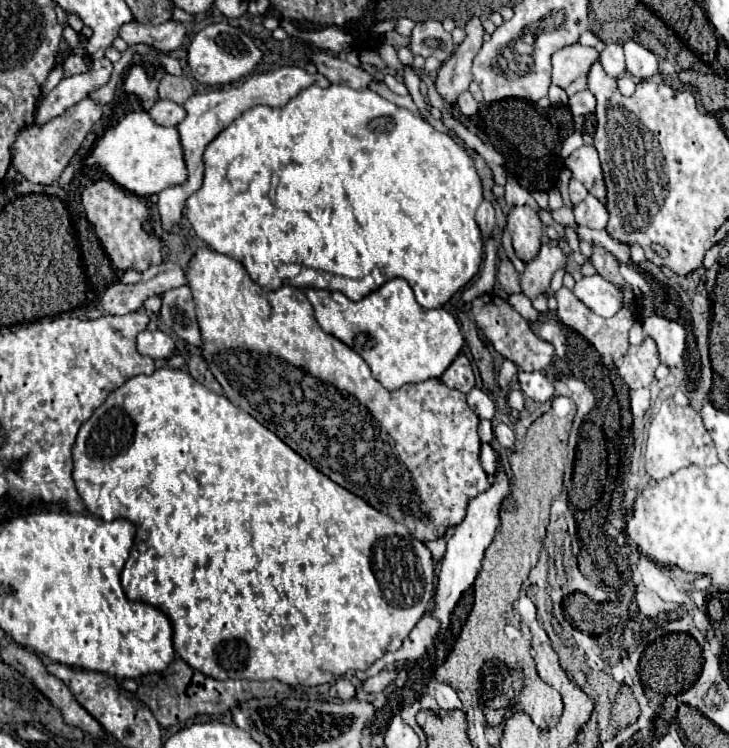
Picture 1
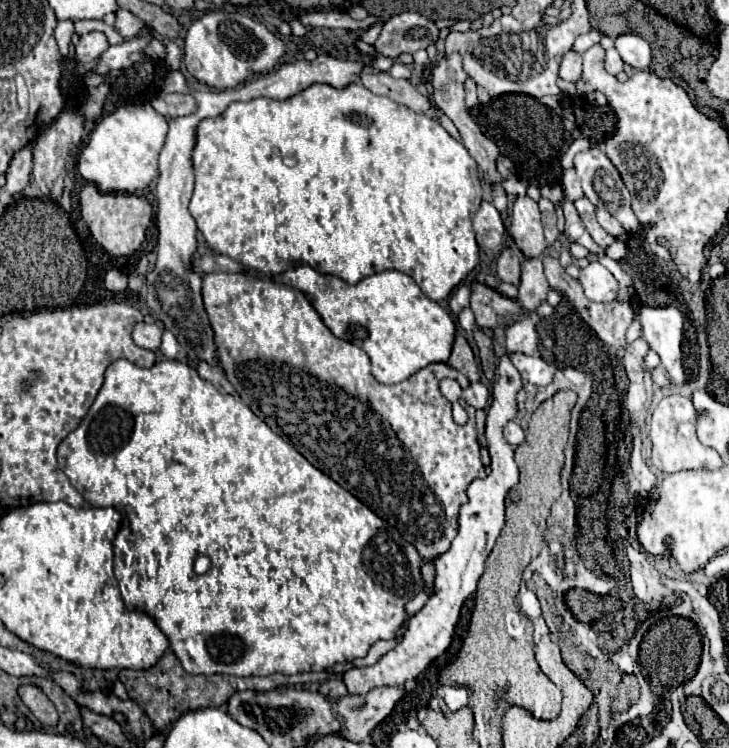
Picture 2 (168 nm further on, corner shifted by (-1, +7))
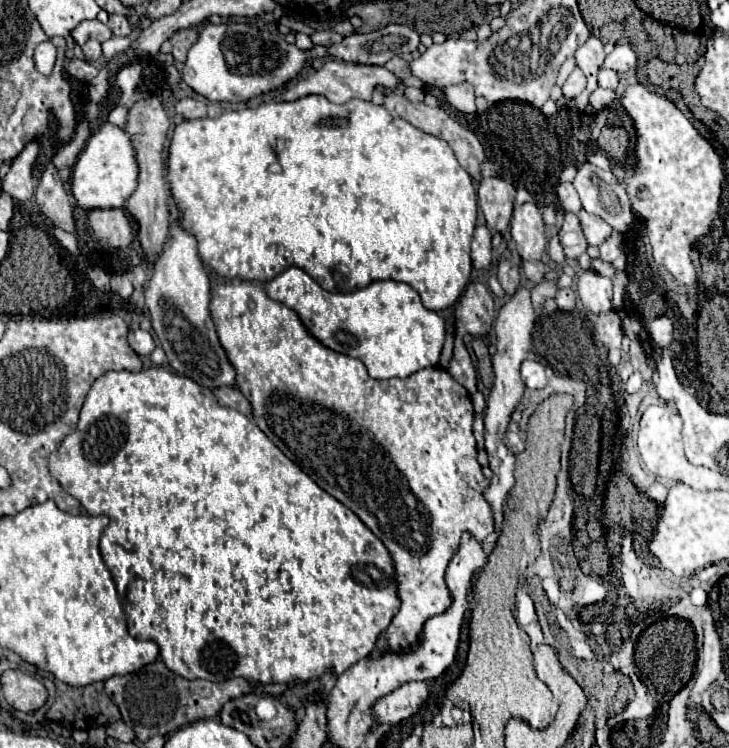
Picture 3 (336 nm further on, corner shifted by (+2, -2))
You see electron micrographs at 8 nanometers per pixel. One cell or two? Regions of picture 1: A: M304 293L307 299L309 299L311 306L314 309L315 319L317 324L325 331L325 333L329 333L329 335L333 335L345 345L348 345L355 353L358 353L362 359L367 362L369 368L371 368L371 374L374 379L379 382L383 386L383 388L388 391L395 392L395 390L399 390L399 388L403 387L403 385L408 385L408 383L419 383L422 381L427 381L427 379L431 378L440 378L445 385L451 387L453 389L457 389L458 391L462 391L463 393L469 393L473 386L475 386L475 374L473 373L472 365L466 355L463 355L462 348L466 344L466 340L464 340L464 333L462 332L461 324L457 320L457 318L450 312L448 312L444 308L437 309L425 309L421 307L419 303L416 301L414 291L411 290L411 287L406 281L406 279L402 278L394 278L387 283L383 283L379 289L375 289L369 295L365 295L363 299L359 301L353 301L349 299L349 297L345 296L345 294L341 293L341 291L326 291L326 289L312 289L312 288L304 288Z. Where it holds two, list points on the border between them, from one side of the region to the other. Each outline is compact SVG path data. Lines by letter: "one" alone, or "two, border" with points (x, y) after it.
A: two, border (460, 351), (441, 373), (440, 378)

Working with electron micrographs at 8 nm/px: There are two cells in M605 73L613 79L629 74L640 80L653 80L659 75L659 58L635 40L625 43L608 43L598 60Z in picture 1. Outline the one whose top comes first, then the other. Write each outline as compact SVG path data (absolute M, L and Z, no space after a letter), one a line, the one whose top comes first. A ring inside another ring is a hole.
M635 40L622 43L622 48L625 54L626 72L633 79L653 80L659 75L659 58L649 51L646 47L636 43Z
M608 43L603 52L601 52L598 60L605 73L613 79L626 74L626 61L622 44Z

